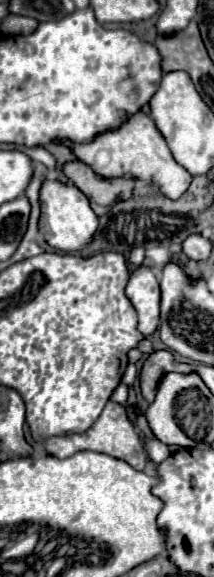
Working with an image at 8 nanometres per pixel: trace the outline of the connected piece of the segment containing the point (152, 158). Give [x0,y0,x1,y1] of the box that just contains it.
[60,111,190,199]

